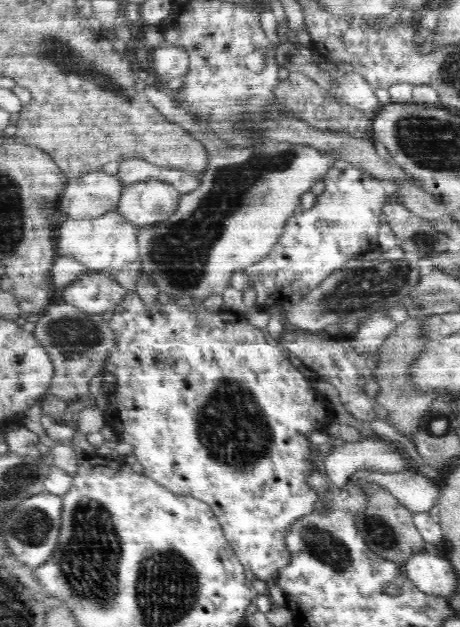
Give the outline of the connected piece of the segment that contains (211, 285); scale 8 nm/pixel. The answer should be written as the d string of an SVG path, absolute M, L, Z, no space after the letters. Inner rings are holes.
M148 82L143 90L148 100L170 121L189 131L208 151L208 164L202 180L195 191L181 195L176 213L163 222L138 228L138 246L141 270L152 276L152 283L158 286L158 294L166 301L176 301L190 296L194 301L203 302L212 294L222 294L229 286L233 272L248 269L258 260L272 252L276 240L282 236L282 230L288 219L299 209L300 196L310 191L316 181L320 181L328 168L336 162L336 157L308 145L289 142L266 141L252 147L234 147L216 137L214 131L206 127L204 121L196 121L190 111L176 105L172 94L165 89Z

